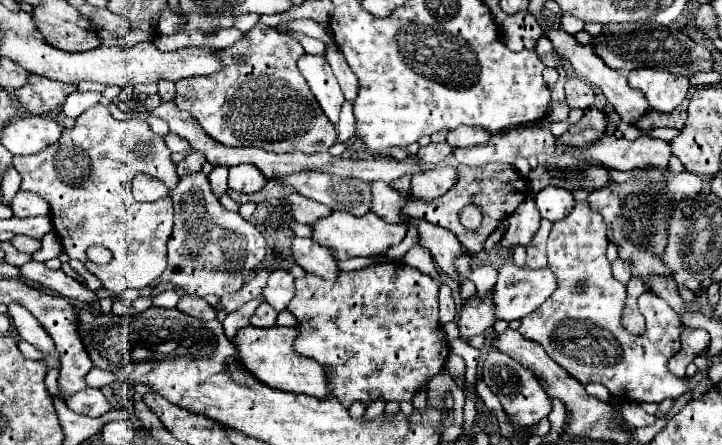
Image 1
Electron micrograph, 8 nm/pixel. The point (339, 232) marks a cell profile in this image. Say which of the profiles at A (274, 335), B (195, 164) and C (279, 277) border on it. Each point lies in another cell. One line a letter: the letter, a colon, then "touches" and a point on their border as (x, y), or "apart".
A: apart
B: apart
C: apart

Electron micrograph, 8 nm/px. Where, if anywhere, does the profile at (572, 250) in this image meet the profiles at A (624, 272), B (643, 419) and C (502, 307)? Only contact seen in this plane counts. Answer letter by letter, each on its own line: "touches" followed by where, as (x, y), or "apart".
A: touches (614, 277)
B: touches (628, 401)
C: touches (547, 297)

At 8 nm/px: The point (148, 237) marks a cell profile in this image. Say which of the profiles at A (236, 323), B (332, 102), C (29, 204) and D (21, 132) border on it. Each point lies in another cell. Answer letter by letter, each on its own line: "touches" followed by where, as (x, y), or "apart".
A: apart
B: apart
C: touches (40, 197)
D: touches (41, 149)

